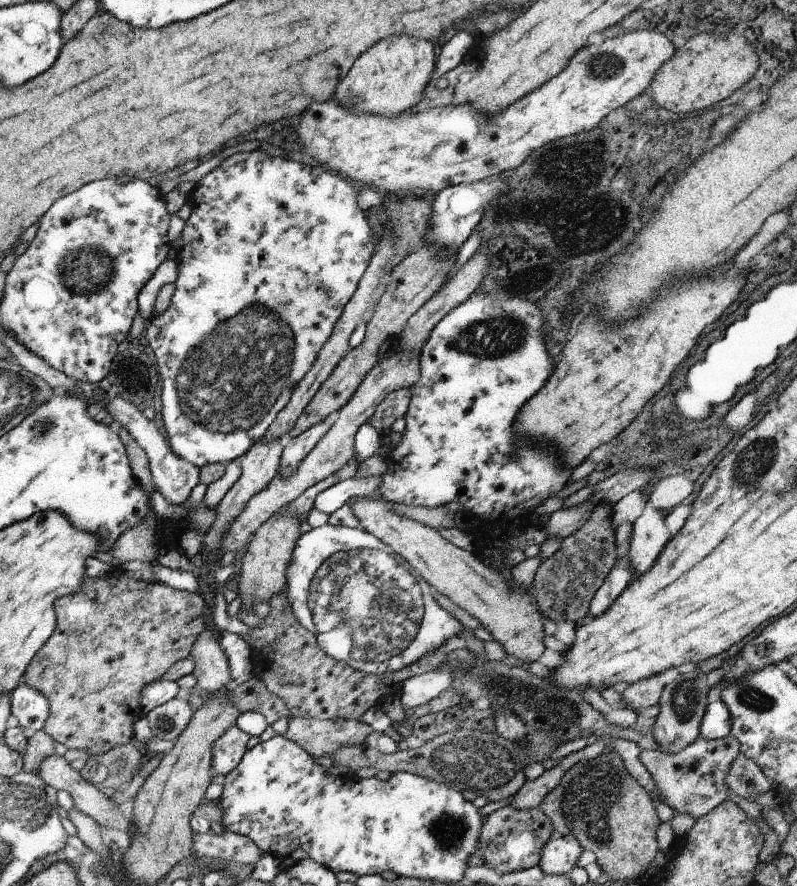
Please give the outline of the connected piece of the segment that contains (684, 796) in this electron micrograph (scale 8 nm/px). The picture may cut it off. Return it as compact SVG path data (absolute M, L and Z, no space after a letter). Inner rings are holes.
M727 735L719 740L697 737L683 750L670 755L655 750L640 750L638 759L649 772L655 789L659 792L658 800L671 808L673 816L684 813L695 820L712 807L729 800L730 789L725 784L725 776L738 753L737 740Z

